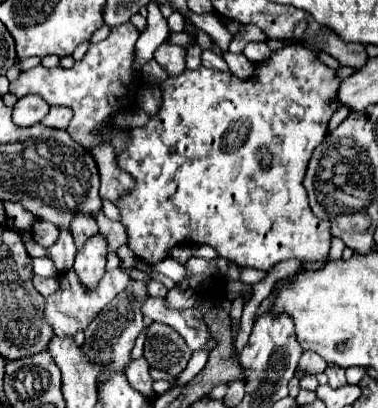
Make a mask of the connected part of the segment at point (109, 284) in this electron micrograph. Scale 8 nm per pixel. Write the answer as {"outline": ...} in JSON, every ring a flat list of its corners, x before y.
{"outline":[[112,269,112,271,106,271,102,281,98,283,96,291,86,291,76,273,70,271,70,273,62,273,60,275,60,289,46,297,46,321,54,327,54,333,58,337,64,337,64,335,74,335,76,331,84,331,86,325,100,313,102,307,106,307,122,289,126,289,126,285,130,283,130,275,122,269]]}

